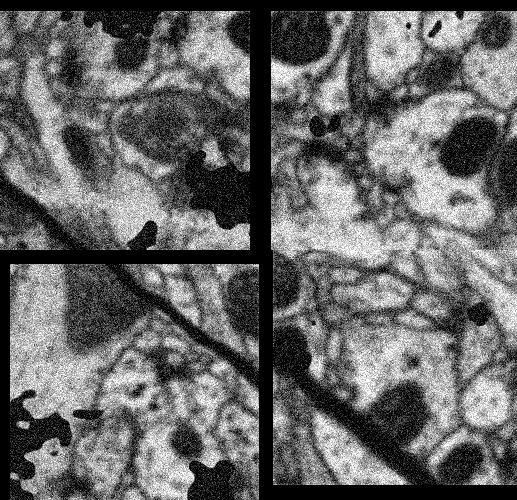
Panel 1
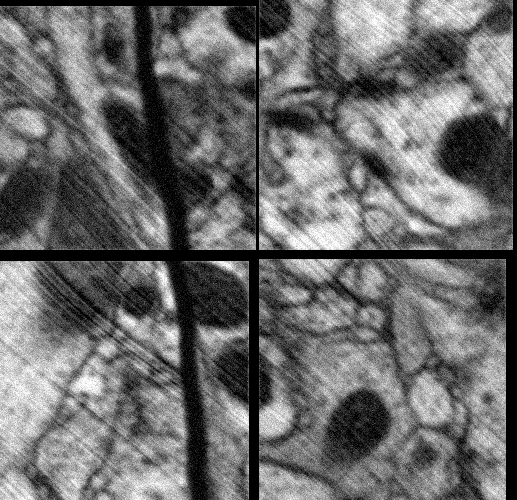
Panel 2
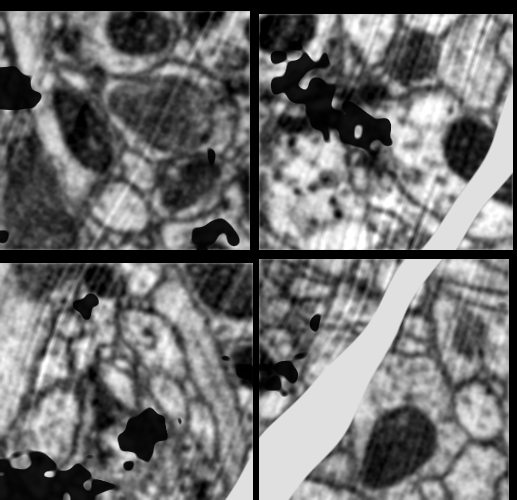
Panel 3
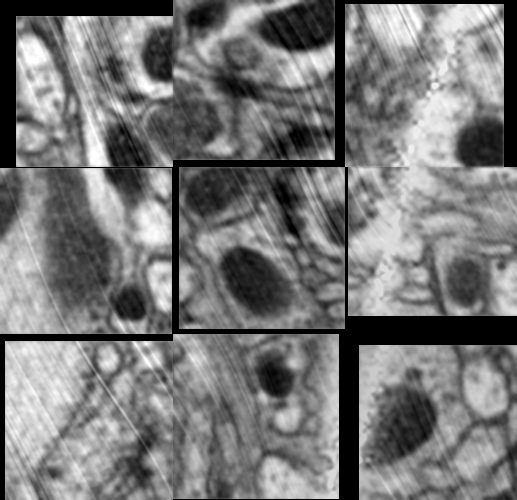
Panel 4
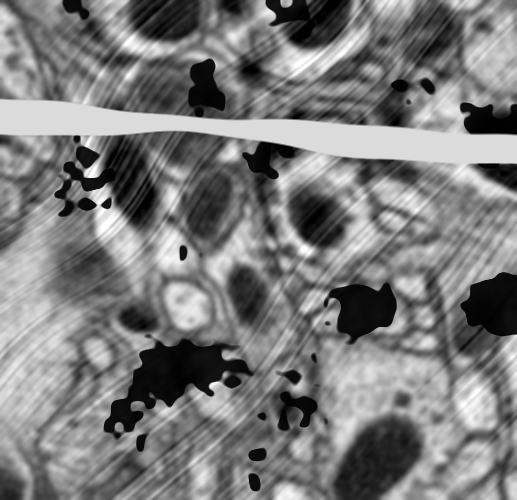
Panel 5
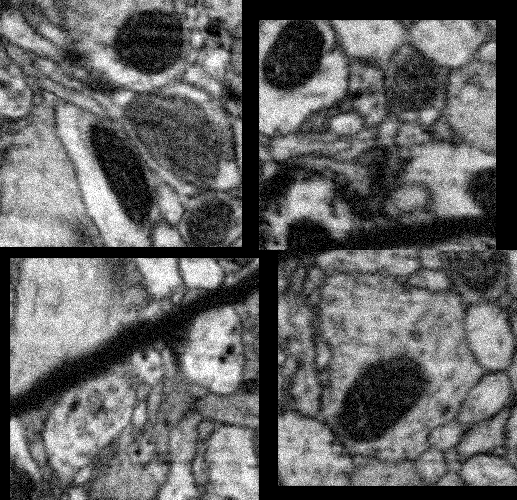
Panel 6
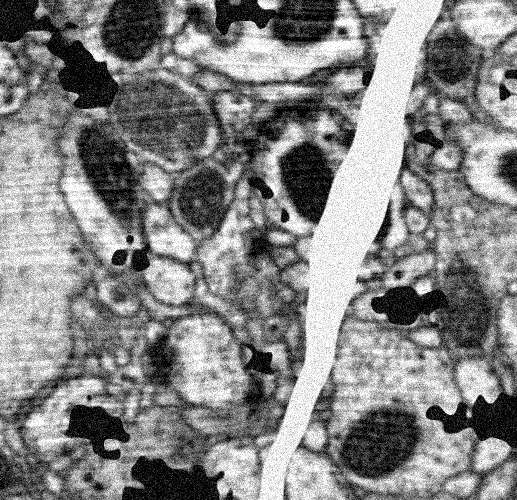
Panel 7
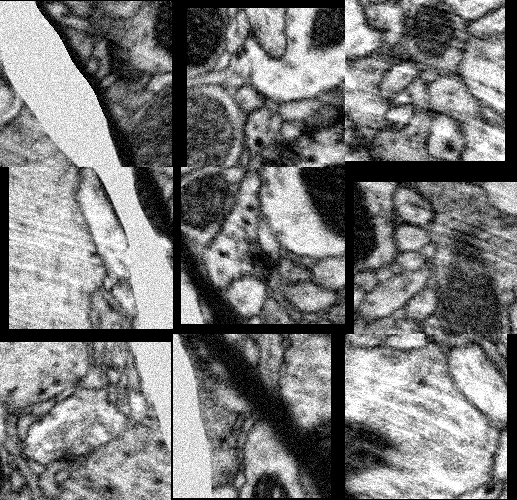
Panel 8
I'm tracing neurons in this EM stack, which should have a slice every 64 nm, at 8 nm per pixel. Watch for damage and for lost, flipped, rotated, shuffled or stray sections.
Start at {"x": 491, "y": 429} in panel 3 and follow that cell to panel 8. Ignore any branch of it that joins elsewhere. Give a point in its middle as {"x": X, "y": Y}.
{"x": 482, "y": 382}

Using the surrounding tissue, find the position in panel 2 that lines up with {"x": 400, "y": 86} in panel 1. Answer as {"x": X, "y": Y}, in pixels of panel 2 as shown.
{"x": 382, "y": 69}

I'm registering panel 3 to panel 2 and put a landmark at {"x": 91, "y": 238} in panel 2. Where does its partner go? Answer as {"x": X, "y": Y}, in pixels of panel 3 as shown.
{"x": 39, "y": 213}

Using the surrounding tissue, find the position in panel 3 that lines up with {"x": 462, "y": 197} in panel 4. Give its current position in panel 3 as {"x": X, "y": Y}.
{"x": 469, "y": 245}

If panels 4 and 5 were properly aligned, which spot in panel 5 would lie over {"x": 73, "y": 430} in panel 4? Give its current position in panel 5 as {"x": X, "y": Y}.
{"x": 64, "y": 416}

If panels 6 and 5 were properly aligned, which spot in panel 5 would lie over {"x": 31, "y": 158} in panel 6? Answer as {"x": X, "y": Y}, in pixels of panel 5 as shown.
{"x": 53, "y": 208}

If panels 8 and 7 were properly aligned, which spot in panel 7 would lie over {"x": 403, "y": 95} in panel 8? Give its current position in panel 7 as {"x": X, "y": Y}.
{"x": 426, "y": 108}

